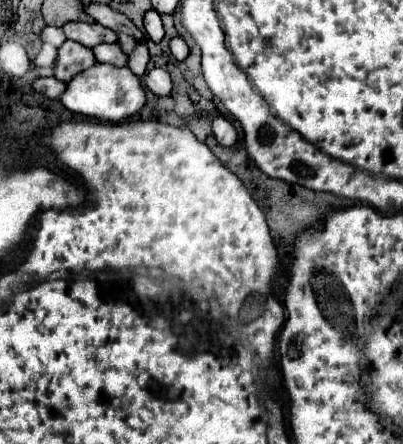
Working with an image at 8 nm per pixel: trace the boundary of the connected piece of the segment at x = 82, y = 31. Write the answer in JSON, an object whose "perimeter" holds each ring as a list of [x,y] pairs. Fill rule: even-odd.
{"perimeter":[[[68,22],[68,24],[64,24],[64,34],[66,34],[66,38],[80,42],[82,46],[88,46],[88,48],[94,48],[102,42],[118,42],[116,32],[112,32],[110,28],[104,28],[98,22],[92,22],[92,24]]]}

